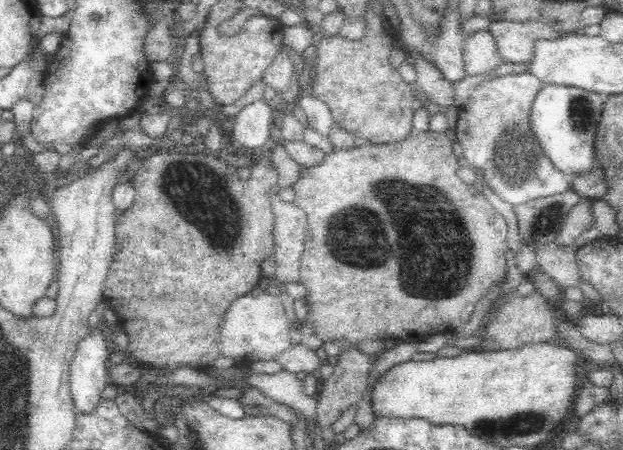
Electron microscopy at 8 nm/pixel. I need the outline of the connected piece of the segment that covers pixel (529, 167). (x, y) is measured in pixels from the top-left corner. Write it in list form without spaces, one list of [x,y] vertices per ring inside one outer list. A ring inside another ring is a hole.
[[[533,72],[523,75],[503,75],[484,81],[471,93],[469,100],[459,108],[456,135],[465,157],[485,171],[487,181],[495,187],[501,201],[523,205],[533,199],[549,197],[567,191],[570,181],[559,173],[540,149],[535,150],[534,137],[528,126],[528,113],[535,94],[544,81]],[[529,145],[529,147],[527,147]],[[517,175],[517,184],[525,184],[525,191],[511,191],[505,177]]]

